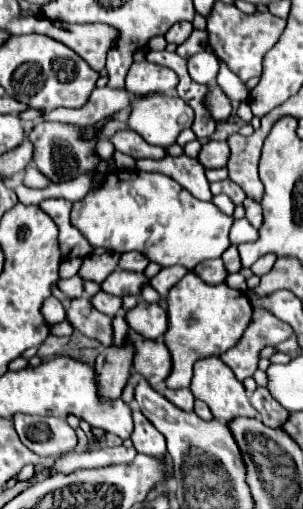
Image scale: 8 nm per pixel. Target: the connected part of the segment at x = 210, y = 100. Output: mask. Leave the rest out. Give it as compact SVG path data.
M216 83L208 85L208 95L204 99L204 107L208 107L208 113L212 115L212 119L216 123L228 121L230 115L232 115L232 111L234 111L230 99L226 97L226 93Z

